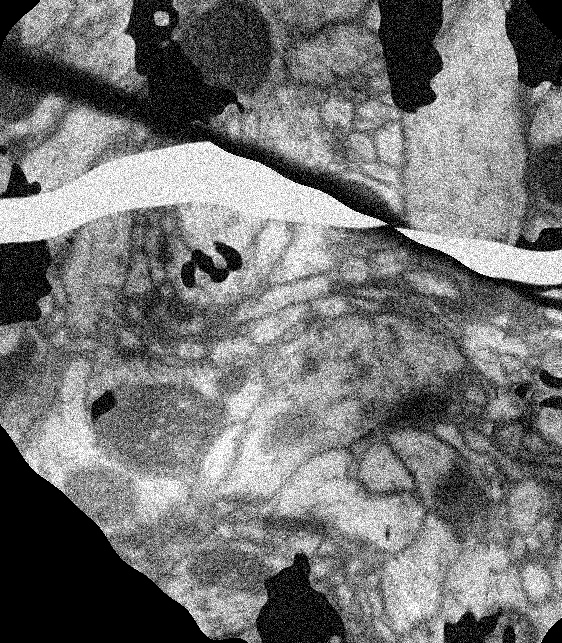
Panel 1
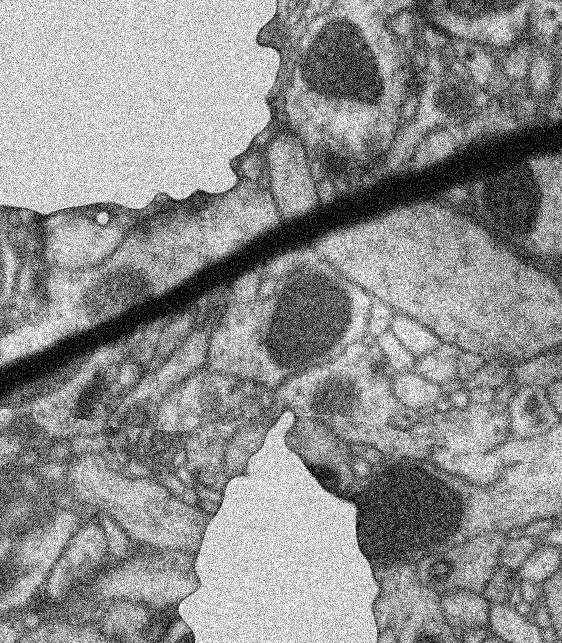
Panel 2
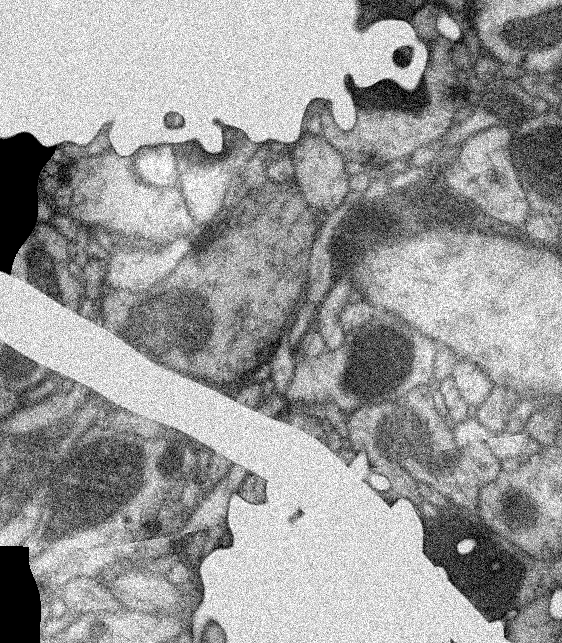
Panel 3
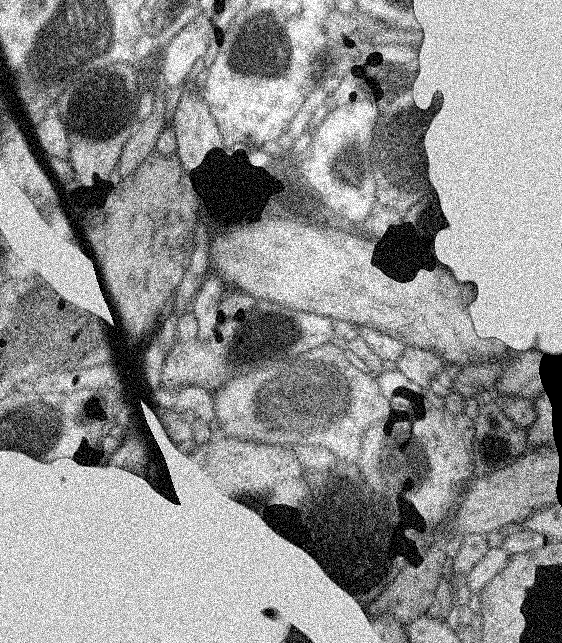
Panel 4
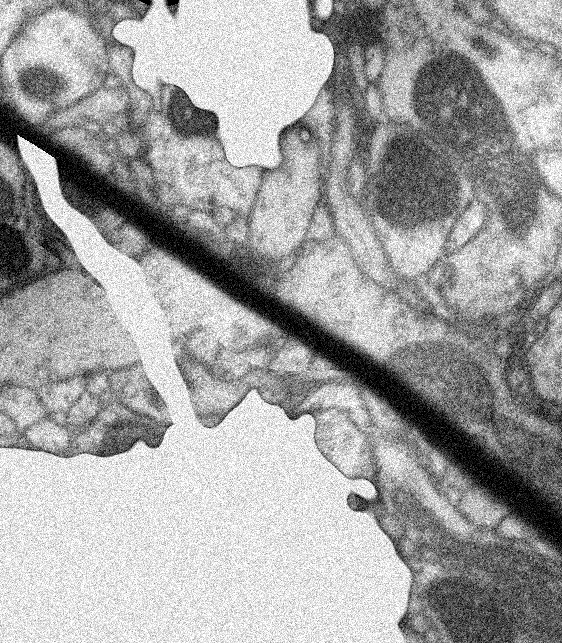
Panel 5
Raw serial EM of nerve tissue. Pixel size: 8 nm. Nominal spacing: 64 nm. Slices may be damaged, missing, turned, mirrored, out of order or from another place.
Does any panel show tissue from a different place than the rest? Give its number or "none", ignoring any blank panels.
none

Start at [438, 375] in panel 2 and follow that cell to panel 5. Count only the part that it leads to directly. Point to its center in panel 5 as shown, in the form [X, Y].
[22, 405]

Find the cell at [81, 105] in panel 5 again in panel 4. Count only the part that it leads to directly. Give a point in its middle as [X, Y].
[338, 25]

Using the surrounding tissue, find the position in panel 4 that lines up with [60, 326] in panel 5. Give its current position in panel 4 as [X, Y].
[383, 291]

